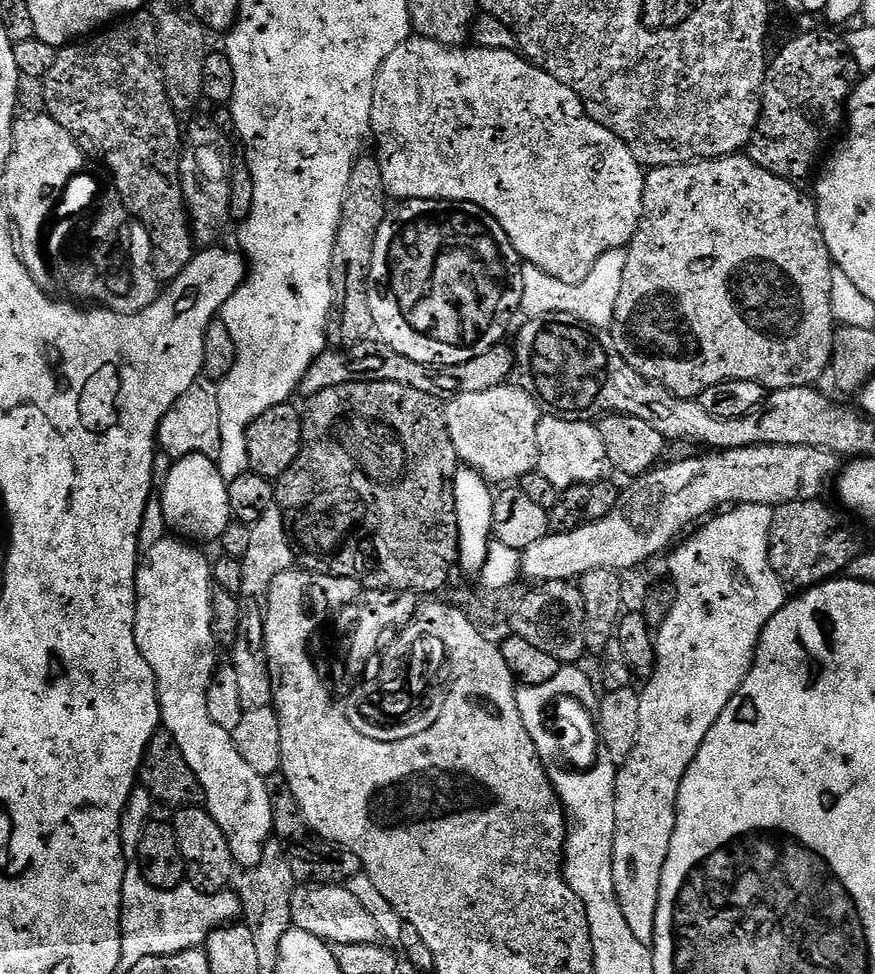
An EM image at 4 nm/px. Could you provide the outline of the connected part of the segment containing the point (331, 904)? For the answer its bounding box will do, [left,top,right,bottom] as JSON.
[292,884,382,946]

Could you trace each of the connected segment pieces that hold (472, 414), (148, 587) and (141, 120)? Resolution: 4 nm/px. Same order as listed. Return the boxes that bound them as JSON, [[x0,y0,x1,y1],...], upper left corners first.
[[446,383,542,486],[134,538,273,870],[43,10,194,282]]

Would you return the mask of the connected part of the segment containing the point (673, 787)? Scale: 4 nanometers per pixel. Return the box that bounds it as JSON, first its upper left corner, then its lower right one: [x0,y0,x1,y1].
[612,504,786,945]

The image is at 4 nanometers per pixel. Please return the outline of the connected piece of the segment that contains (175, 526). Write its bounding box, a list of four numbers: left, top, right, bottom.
[158,453,234,542]

